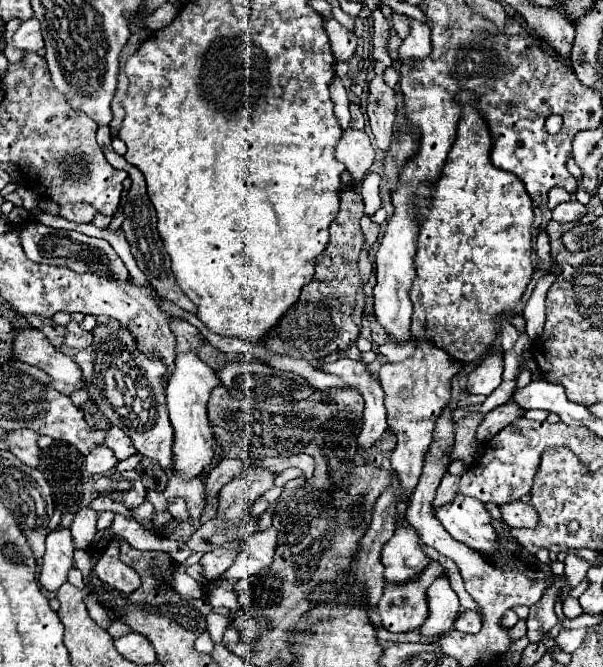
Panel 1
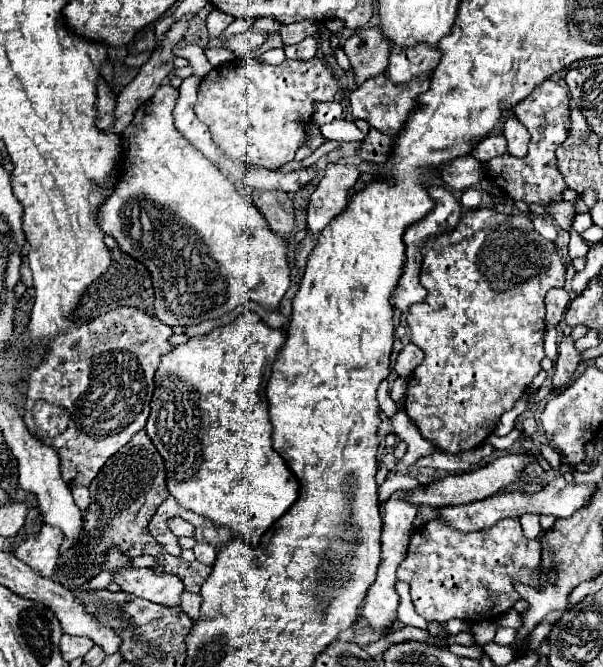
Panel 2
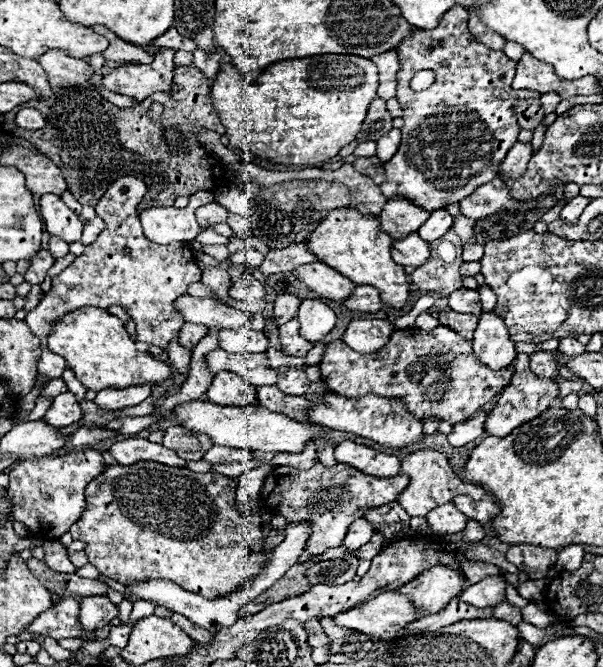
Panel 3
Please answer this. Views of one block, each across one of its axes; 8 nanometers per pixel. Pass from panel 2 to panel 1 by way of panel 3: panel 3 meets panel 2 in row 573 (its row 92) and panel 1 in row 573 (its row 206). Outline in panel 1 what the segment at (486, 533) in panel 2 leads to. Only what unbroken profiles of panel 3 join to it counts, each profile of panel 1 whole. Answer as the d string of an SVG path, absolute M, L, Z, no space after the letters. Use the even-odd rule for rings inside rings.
M432 562L412 584L386 584L384 594L378 602L378 614L382 626L388 632L410 632L424 624L428 618L426 590L436 576L442 576L444 568L438 562Z

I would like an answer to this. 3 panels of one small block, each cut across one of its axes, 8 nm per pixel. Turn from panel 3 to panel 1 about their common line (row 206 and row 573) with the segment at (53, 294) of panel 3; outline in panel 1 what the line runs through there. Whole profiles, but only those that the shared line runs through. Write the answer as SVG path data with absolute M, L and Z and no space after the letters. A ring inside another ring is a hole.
M114 538L110 546L104 550L104 554L98 558L96 576L106 586L118 590L124 596L140 588L140 576L136 574L136 570L118 560L118 538Z

